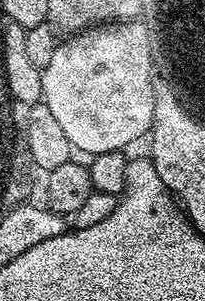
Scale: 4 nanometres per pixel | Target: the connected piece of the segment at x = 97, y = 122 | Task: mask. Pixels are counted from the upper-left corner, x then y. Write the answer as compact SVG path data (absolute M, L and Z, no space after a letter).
M142 20L113 21L70 34L56 44L49 67L43 69L42 104L53 111L57 123L65 130L72 150L86 155L105 151L123 151L138 137L146 138L153 123L157 94L153 91L151 36Z

